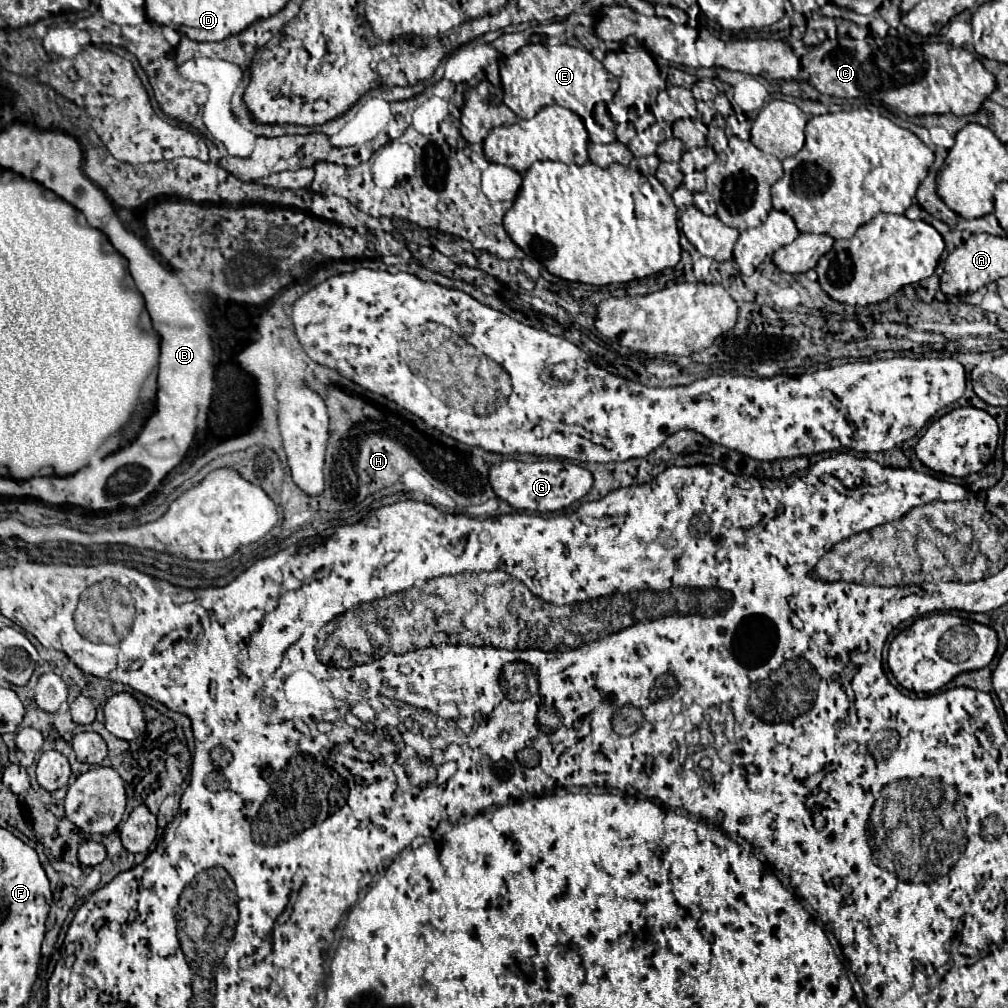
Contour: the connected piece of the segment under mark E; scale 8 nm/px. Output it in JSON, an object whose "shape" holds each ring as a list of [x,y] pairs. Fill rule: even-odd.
{"shape":[[[525,45],[515,55],[507,57],[500,64],[499,71],[505,93],[503,103],[519,119],[531,119],[547,105],[561,105],[581,117],[587,117],[595,103],[611,102],[619,88],[619,80],[603,67],[601,61],[597,61],[589,51],[571,45]]]}

